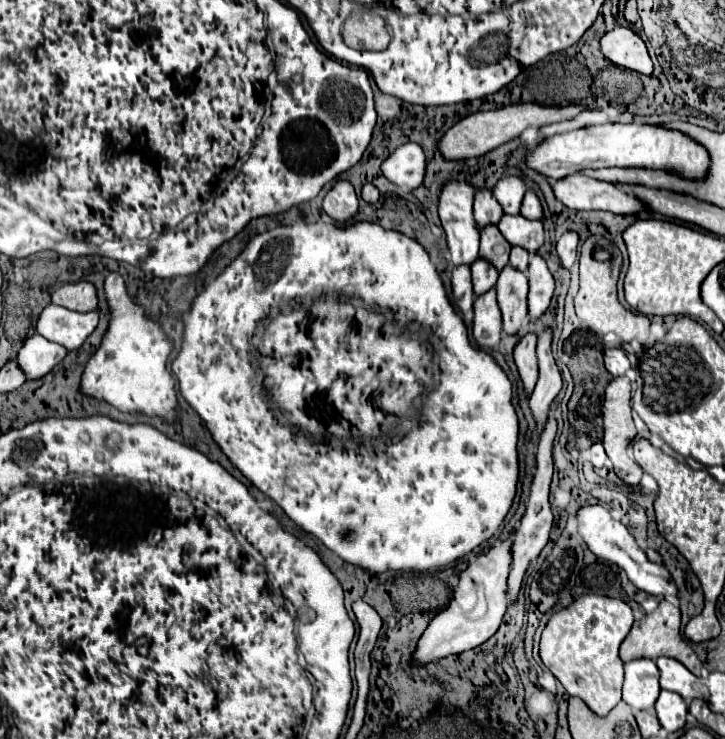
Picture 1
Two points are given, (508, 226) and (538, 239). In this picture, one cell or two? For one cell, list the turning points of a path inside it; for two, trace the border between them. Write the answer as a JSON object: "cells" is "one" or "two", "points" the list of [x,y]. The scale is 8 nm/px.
{"cells":"one","points":[[526,230]]}

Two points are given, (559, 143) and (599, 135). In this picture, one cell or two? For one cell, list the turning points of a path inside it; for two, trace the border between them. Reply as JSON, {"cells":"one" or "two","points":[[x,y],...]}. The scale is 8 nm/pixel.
{"cells":"one","points":[[579,147]]}

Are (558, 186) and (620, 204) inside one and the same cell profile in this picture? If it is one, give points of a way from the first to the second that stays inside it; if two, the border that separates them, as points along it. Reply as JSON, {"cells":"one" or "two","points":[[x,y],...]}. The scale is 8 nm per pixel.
{"cells":"one","points":[[614,194]]}

